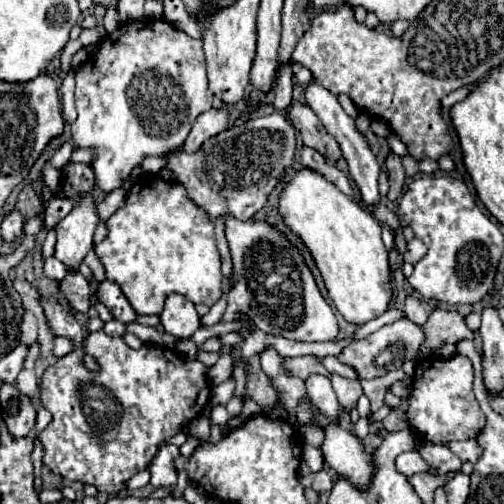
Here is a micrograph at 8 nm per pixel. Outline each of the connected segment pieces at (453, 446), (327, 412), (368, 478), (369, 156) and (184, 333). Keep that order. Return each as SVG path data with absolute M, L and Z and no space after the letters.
M472 438L472 440L466 440L466 442L450 442L450 444L446 444L456 456L460 456L460 460L462 462L472 462L472 464L476 464L478 462L478 458L482 456L482 450L480 450L480 446L476 444L476 440Z
M312 374L306 380L306 390L310 396L310 402L328 418L338 420L338 416L342 414L342 408L338 404L338 398L334 394L334 388L330 384L330 380L322 374Z
M330 422L322 426L324 442L320 446L324 460L330 468L338 472L338 476L348 478L348 482L358 490L368 490L374 478L374 458L362 448L360 440L350 432Z
M312 80L308 86L306 86L306 104L316 112L316 116L322 120L322 124L326 126L326 130L338 140L342 152L344 152L344 158L348 162L348 172L350 172L350 178L356 182L356 186L360 188L360 194L362 194L362 200L366 204L372 204L372 206L378 206L380 204L380 194L378 194L378 172L380 172L380 164L376 160L376 156L372 154L368 142L364 140L364 136L356 130L354 126L354 118L348 116L344 112L344 108L340 106L338 98L326 90L320 82Z
M170 294L166 298L160 322L168 334L180 340L192 338L192 334L200 328L200 318L194 310L194 304L180 294Z

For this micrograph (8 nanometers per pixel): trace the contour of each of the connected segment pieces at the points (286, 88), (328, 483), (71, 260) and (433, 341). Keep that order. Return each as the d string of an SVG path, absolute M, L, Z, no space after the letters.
M284 62L274 86L274 108L276 110L284 110L292 104L292 64Z
M320 470L320 472L314 474L312 490L316 490L316 492L330 492L332 490L332 478L326 470Z
M86 194L78 198L78 206L74 206L72 212L66 218L62 218L60 224L54 228L58 236L54 256L62 260L72 272L94 246L92 238L98 222L100 216L96 212L96 198Z
M436 310L430 314L430 318L426 320L426 324L422 326L426 340L418 350L418 360L426 358L426 356L434 356L436 348L440 348L446 342L460 342L466 338L474 338L474 332L470 332L464 324L464 318L456 312L448 312L448 310Z

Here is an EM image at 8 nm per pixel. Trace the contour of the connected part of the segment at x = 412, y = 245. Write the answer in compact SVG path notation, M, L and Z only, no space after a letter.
M410 240L408 246L406 246L406 252L402 254L404 256L404 262L410 262L410 264L416 264L422 256L426 254L426 246L420 242L420 240Z

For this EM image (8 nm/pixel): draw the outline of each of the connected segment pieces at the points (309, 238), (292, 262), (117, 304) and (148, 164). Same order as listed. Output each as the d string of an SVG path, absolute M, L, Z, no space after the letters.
M306 166L284 184L278 198L278 212L284 224L310 250L328 288L328 296L346 322L366 324L388 310L392 300L390 266L380 236L382 228L374 216L340 192L320 172Z
M226 216L226 238L228 246L232 252L232 264L234 264L234 276L238 278L236 286L228 294L228 308L222 316L222 322L232 322L238 312L244 312L256 328L262 332L282 336L288 340L298 340L298 342L330 342L336 340L338 336L338 324L336 316L330 308L330 304L322 298L312 272L304 264L300 252L270 224L266 222L240 222L236 218Z
M100 282L98 284L98 300L112 312L112 316L124 324L136 322L138 314L134 314L134 308L130 306L130 302L126 300L126 296L122 294L120 286L114 282Z
M148 156L148 158L142 160L140 166L142 166L144 172L152 172L152 174L156 174L156 172L164 166L164 160L160 160L158 156Z

